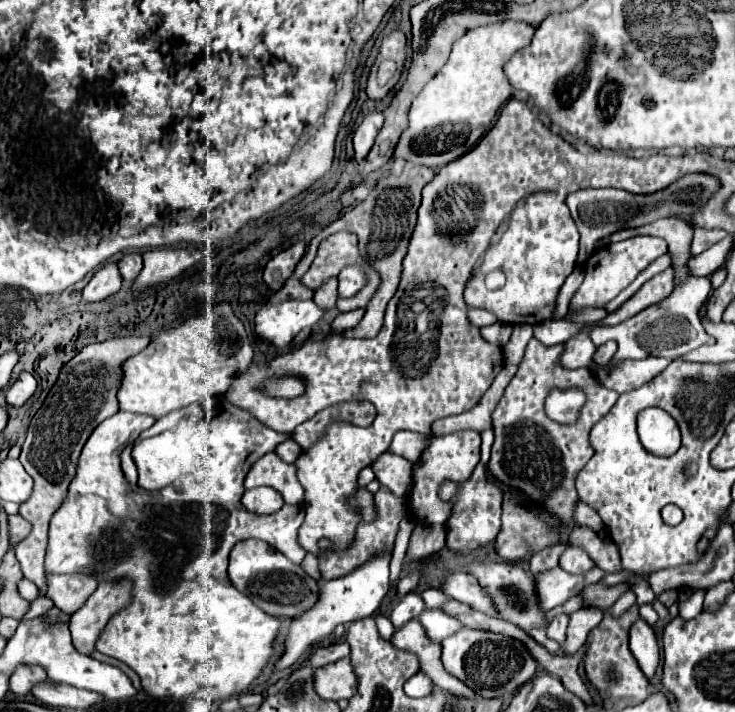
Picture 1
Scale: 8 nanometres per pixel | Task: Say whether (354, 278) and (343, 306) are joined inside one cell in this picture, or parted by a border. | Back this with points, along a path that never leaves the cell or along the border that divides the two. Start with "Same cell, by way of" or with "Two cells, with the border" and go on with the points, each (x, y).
Two cells, with the border (340, 299), (353, 297), (364, 287), (367, 281), (367, 271)

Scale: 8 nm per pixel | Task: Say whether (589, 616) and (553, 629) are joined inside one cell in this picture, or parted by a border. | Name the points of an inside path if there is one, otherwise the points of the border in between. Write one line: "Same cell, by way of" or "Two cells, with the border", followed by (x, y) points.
Two cells, with the border (561, 644), (564, 643), (564, 641), (566, 640), (567, 628), (569, 625), (569, 615)

